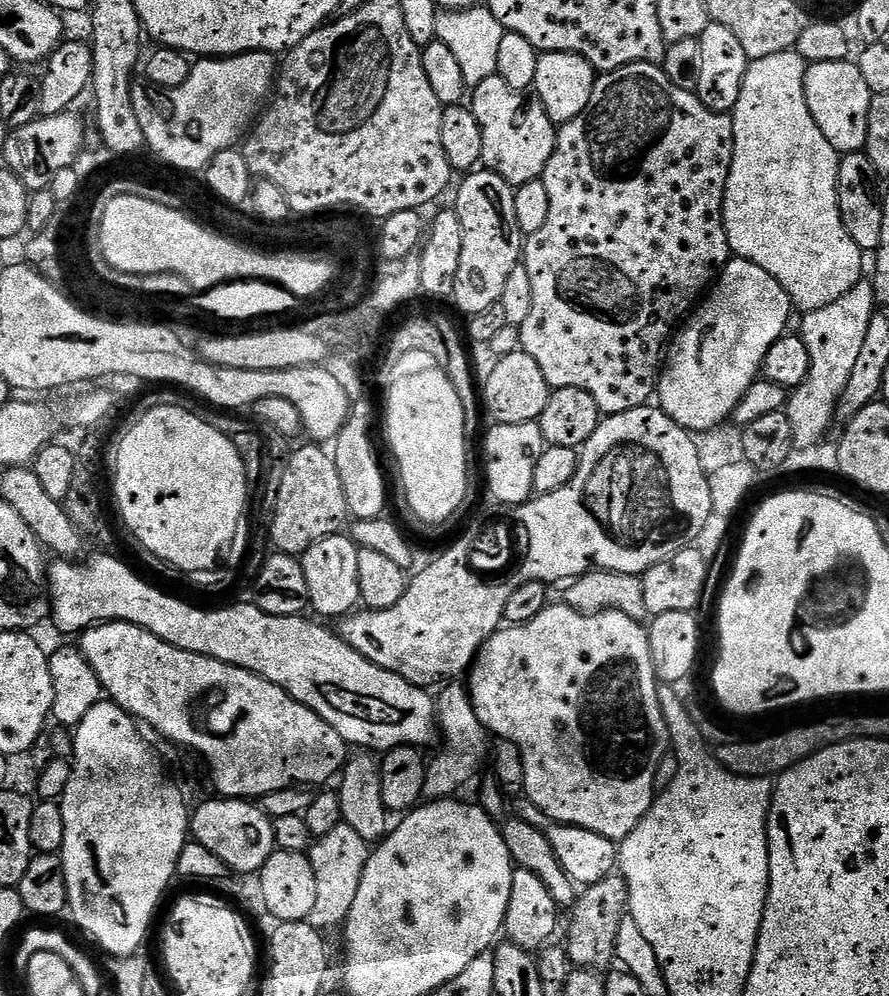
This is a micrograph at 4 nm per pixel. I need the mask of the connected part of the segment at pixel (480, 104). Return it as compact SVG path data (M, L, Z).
M494 75L471 89L470 107L474 118L478 118L478 126L482 126L482 164L487 171L498 174L507 184L513 186L534 182L543 177L546 162L550 162L556 149L558 128L546 114L542 102L536 99L535 95L514 90L503 78Z

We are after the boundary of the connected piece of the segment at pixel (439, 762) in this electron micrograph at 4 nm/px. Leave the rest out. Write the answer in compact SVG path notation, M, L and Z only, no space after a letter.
M452 682L445 685L440 691L442 691L440 696L437 695L436 698L437 723L442 740L444 736L444 746L441 748L440 753L437 754L435 760L430 760L425 767L423 797L430 802L449 799L457 795L459 793L457 791L477 774L487 754L488 757L490 754L490 744L487 744L488 740L490 742L490 733L484 723L478 718L467 689L461 683Z

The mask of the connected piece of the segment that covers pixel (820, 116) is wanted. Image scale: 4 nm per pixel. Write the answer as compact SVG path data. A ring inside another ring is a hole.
M851 59L818 61L807 65L804 73L806 106L810 106L810 114L814 122L818 122L818 130L826 134L826 142L830 142L836 152L863 152L868 137L870 102L873 95L870 86L866 86L866 78L862 78L859 63Z

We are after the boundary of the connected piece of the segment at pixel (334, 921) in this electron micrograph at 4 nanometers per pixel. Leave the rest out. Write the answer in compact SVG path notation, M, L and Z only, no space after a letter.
M340 823L330 830L330 834L319 837L307 853L309 862L314 866L314 879L318 885L318 894L314 901L314 910L310 910L308 924L321 930L336 929L343 925L350 914L350 906L354 906L354 897L358 895L358 886L362 882L362 870L366 870L366 862L370 855L370 846L357 831L352 830L348 824Z

